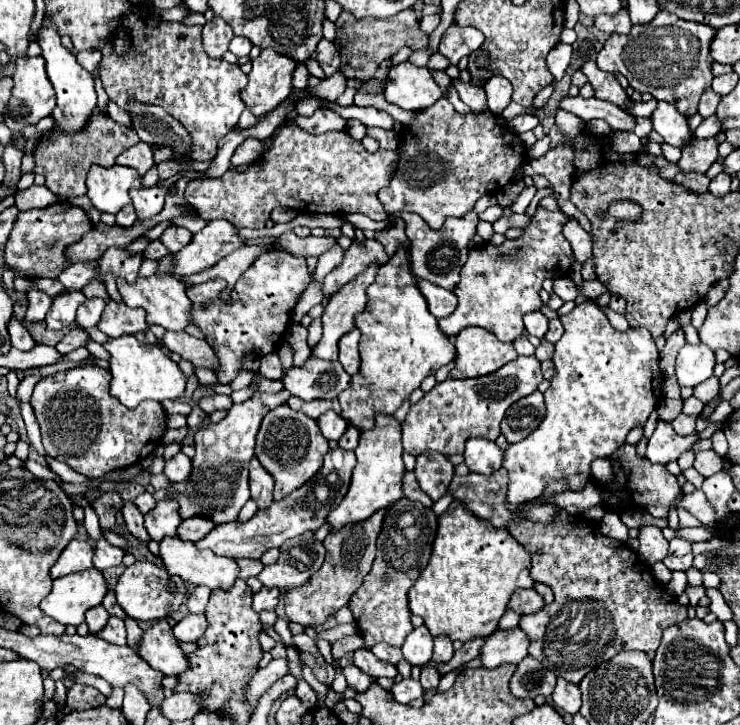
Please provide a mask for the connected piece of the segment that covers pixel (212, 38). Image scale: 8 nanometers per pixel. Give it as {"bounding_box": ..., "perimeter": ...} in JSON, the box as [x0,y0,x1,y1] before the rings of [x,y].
{"bounding_box":[203,17,233,59],"perimeter":[[[213,17],[203,27],[203,47],[211,59],[221,59],[233,39],[233,29],[221,19]]]}

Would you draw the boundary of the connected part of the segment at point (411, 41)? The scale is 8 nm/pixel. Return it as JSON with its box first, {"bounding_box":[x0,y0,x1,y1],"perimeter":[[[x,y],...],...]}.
{"bounding_box":[335,9,429,81],"perimeter":[[[405,9],[405,11],[385,17],[385,19],[355,19],[351,13],[343,11],[335,25],[337,25],[335,47],[341,53],[341,73],[347,79],[371,81],[375,77],[377,67],[385,59],[393,57],[401,47],[409,47],[409,49],[427,49],[429,47],[429,35],[419,29],[413,9]]]}

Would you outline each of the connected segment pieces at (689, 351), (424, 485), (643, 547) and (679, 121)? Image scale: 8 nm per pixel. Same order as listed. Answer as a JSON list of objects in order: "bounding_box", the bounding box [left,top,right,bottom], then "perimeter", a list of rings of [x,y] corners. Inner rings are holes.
[{"bounding_box":[677,343,715,387],"perimeter":[[[685,343],[677,355],[677,379],[683,387],[697,387],[705,379],[713,375],[715,367],[715,351],[703,343],[689,345]]]},{"bounding_box":[415,453,455,501],"perimeter":[[[421,453],[421,457],[417,457],[415,475],[421,489],[437,501],[447,493],[447,487],[455,475],[455,465],[443,453]]]},{"bounding_box":[639,525,667,565],"perimeter":[[[655,525],[639,527],[639,555],[651,565],[667,557],[667,539]]]},{"bounding_box":[651,101,695,149],"perimeter":[[[661,101],[655,109],[655,113],[651,115],[651,119],[653,119],[653,129],[665,139],[665,143],[669,143],[673,147],[681,149],[687,143],[691,143],[695,137],[693,131],[689,129],[687,119],[671,103]]]}]

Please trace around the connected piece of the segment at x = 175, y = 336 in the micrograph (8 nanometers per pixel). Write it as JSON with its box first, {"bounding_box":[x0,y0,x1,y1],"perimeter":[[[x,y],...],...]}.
{"bounding_box":[165,331,219,371],"perimeter":[[[167,331],[165,333],[167,339],[167,347],[175,353],[179,353],[183,359],[191,361],[195,367],[207,367],[211,371],[219,369],[219,361],[215,351],[203,341],[203,339],[195,339],[191,335],[187,335],[185,331]]]}

